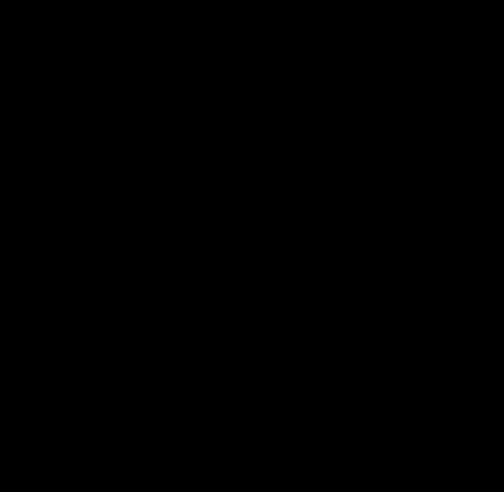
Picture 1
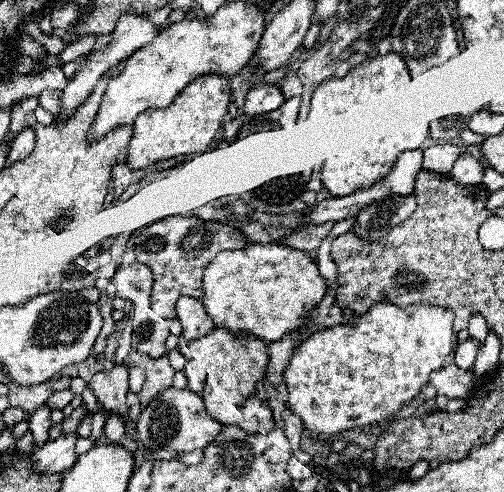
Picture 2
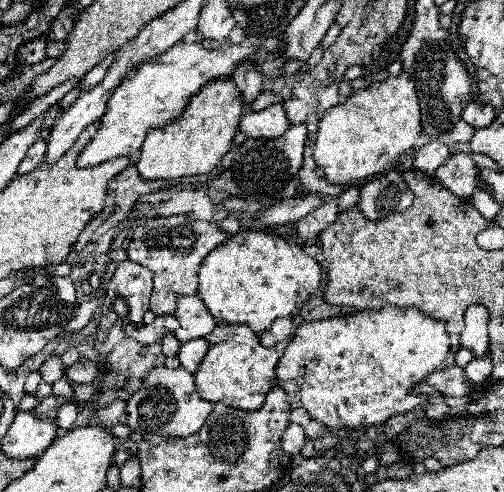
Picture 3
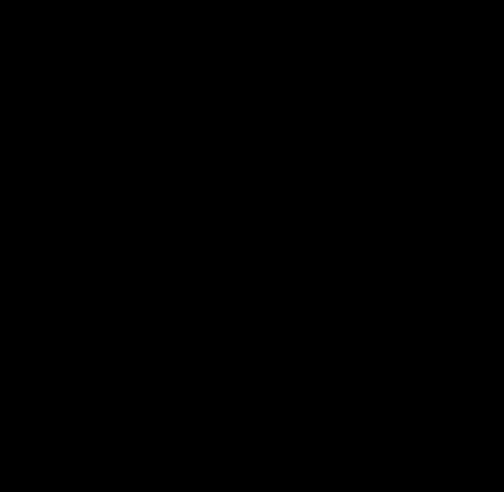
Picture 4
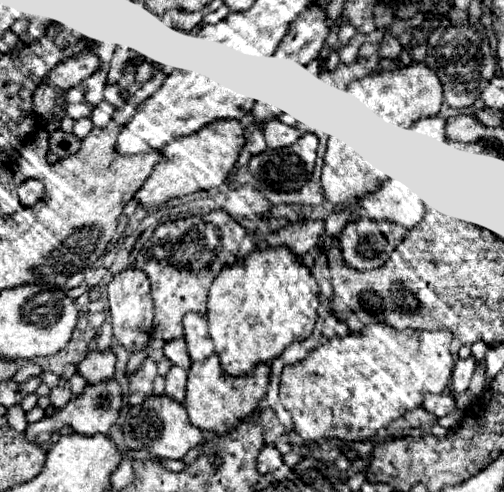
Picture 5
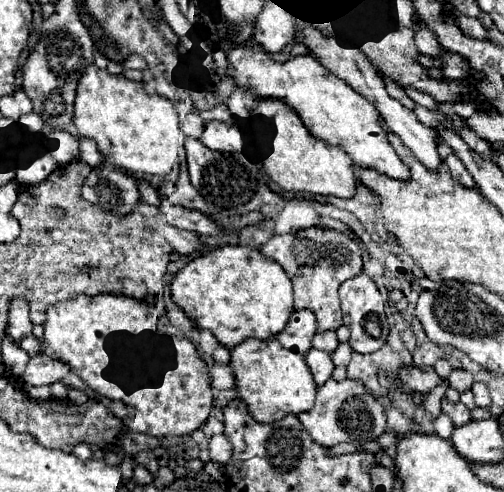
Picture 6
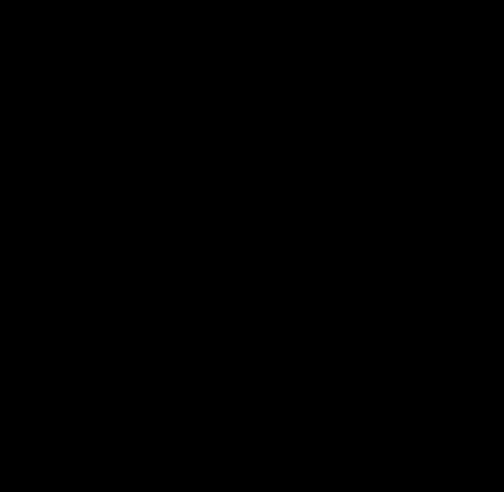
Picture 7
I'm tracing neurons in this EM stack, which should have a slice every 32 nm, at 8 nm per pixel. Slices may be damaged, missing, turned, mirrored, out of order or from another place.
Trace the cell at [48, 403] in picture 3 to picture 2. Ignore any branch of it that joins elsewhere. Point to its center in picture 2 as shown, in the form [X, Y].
[71, 425]

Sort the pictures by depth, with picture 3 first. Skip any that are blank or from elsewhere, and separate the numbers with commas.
3, 6, 2, 5

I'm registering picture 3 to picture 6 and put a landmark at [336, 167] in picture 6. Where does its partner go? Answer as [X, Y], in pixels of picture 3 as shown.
[154, 153]

